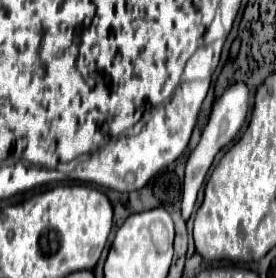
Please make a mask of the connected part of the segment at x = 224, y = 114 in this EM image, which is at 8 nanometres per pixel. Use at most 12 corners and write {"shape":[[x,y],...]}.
{"shape":[[234,83],[214,101],[186,163],[182,219],[188,221],[216,153],[238,135],[248,87]]}

